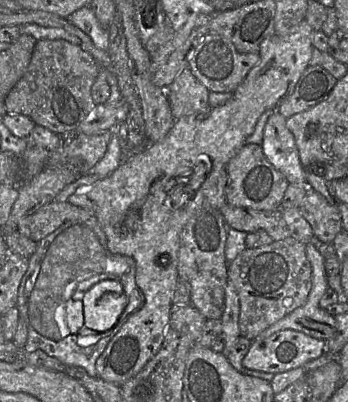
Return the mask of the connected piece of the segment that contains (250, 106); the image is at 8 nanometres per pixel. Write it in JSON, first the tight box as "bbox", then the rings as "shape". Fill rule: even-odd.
{"bbox":[68,19,313,385],"shape":[[[304,19],[293,33],[288,35],[273,34],[264,39],[258,51],[260,56],[258,63],[249,71],[243,82],[233,92],[232,97],[224,105],[210,108],[206,112],[178,118],[162,140],[150,142],[143,150],[133,152],[109,176],[98,179],[90,187],[77,191],[69,197],[68,202],[70,204],[85,208],[96,216],[106,235],[107,248],[111,254],[127,256],[135,261],[136,283],[144,297],[141,309],[130,316],[97,359],[98,377],[122,385],[136,376],[161,349],[170,322],[173,297],[180,277],[179,271],[174,273],[174,269],[167,269],[166,266],[162,266],[158,263],[158,258],[166,250],[172,250],[172,248],[179,250],[183,228],[190,219],[190,212],[186,212],[187,205],[191,200],[194,201],[195,214],[205,200],[202,186],[204,179],[194,186],[191,182],[195,180],[196,173],[191,174],[187,170],[193,168],[199,162],[201,166],[206,166],[207,175],[212,168],[225,168],[246,144],[246,139],[253,133],[259,117],[266,110],[277,110],[280,104],[290,97],[301,74],[309,66],[313,49],[312,33],[313,28]],[[175,178],[179,178],[177,184],[182,178],[188,179],[185,180],[183,186],[186,184],[195,191],[193,195],[188,195],[189,197],[181,210],[177,206],[179,203],[177,197],[174,198],[174,201],[173,198],[169,200],[169,196],[173,192],[171,181]]]}

